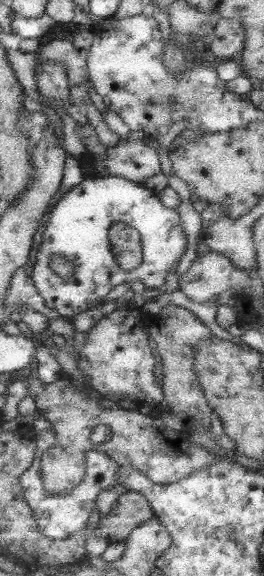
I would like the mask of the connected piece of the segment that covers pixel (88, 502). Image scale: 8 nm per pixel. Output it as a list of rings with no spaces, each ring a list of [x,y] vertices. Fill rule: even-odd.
[[[53,427],[49,431],[45,429],[43,435],[38,435],[37,455],[35,455],[35,461],[33,461],[31,468],[22,475],[22,485],[27,504],[34,511],[41,534],[51,540],[59,541],[68,539],[85,529],[87,521],[91,517],[93,506],[97,508],[98,498],[102,496],[102,493],[106,492],[106,489],[110,489],[110,487],[119,487],[118,472],[122,466],[114,458],[109,457],[109,455],[105,455],[105,453],[96,454],[92,451],[85,457],[87,459],[86,477],[76,487],[75,492],[68,493],[68,495],[52,495],[48,493],[43,477],[41,477],[39,472],[41,461],[43,461],[43,453],[47,453],[55,443],[57,443],[57,435],[55,435]]]

